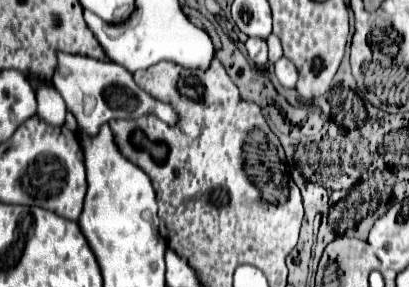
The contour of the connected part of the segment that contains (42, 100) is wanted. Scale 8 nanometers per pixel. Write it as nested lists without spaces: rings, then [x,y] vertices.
[[[40,84],[40,92],[36,94],[36,98],[38,98],[38,112],[36,114],[42,120],[46,120],[46,124],[50,124],[50,126],[64,124],[66,104],[64,104],[62,96],[50,84]]]

